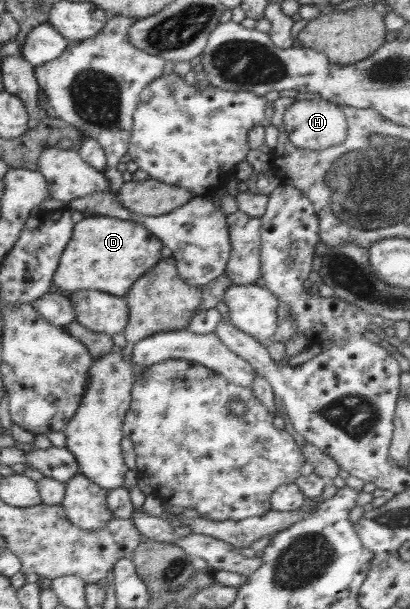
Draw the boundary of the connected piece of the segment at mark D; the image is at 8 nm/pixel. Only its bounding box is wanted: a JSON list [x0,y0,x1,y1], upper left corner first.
[53,215,164,297]

